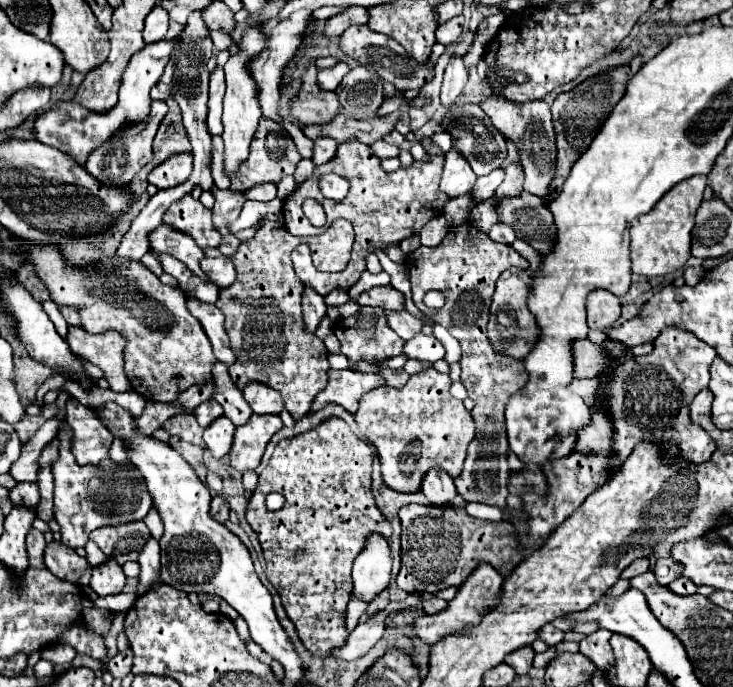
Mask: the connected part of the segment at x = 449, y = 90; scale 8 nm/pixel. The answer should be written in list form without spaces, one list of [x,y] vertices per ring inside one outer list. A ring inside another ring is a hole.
[[[462,56],[450,58],[450,62],[446,66],[444,82],[442,82],[442,92],[440,92],[440,100],[446,108],[450,108],[454,104],[454,100],[458,98],[458,94],[462,92],[462,88],[466,84],[466,80],[468,80],[468,70],[464,66]]]

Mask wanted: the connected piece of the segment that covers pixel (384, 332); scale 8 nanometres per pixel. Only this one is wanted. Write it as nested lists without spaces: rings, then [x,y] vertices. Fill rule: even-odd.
[[[362,306],[358,310],[358,314],[352,314],[352,316],[344,318],[342,326],[344,328],[334,328],[334,334],[342,344],[340,352],[350,360],[350,366],[348,366],[350,370],[358,370],[360,360],[376,364],[376,362],[384,362],[388,358],[394,358],[394,356],[402,354],[404,342],[402,342],[402,338],[398,338],[398,334],[394,334],[394,330],[390,330],[390,326],[386,326],[386,318],[384,318],[382,308]]]

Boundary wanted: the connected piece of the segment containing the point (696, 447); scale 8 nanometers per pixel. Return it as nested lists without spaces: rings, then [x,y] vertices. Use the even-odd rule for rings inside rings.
[[[666,330],[666,334],[658,336],[658,342],[654,342],[654,350],[650,354],[626,358],[626,362],[622,362],[606,378],[574,380],[570,384],[570,388],[582,396],[588,406],[604,406],[612,418],[614,442],[612,462],[608,466],[610,474],[620,470],[640,440],[674,444],[678,448],[678,456],[690,464],[710,460],[716,450],[716,442],[700,424],[690,420],[690,402],[700,390],[708,388],[710,364],[714,358],[716,350],[694,338],[694,334],[686,334],[684,330]]]

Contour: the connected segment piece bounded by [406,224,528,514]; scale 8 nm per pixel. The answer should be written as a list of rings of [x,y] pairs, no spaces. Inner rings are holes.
[[[462,224],[448,230],[446,240],[436,248],[420,246],[416,252],[408,256],[406,262],[412,286],[414,304],[434,322],[442,324],[450,330],[450,334],[460,342],[462,348],[462,374],[460,380],[466,386],[468,396],[476,402],[474,406],[474,422],[476,436],[468,446],[468,458],[464,462],[462,474],[454,480],[458,494],[464,502],[480,502],[500,508],[506,514],[506,496],[508,496],[508,440],[504,426],[504,408],[512,394],[516,394],[526,384],[526,370],[522,370],[522,360],[512,362],[512,358],[502,358],[490,350],[490,342],[486,338],[486,322],[490,316],[490,298],[494,294],[494,286],[498,276],[510,268],[528,268],[526,258],[522,258],[512,246],[496,244],[486,234],[478,232],[470,224]],[[428,290],[440,290],[446,296],[446,304],[440,310],[428,308],[422,298]]]

